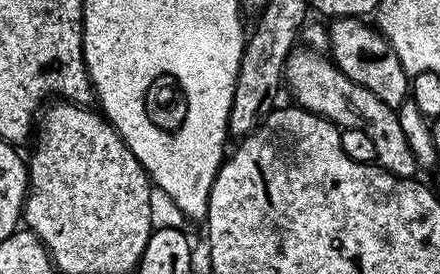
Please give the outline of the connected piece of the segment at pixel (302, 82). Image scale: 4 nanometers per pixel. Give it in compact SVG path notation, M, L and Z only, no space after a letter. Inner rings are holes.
M295 48L284 64L285 86L291 89L296 103L312 114L320 114L343 130L360 130L373 140L375 162L396 178L409 178L416 173L413 152L406 142L404 129L396 114L396 107L385 104L369 88L349 80L324 53L315 48Z

